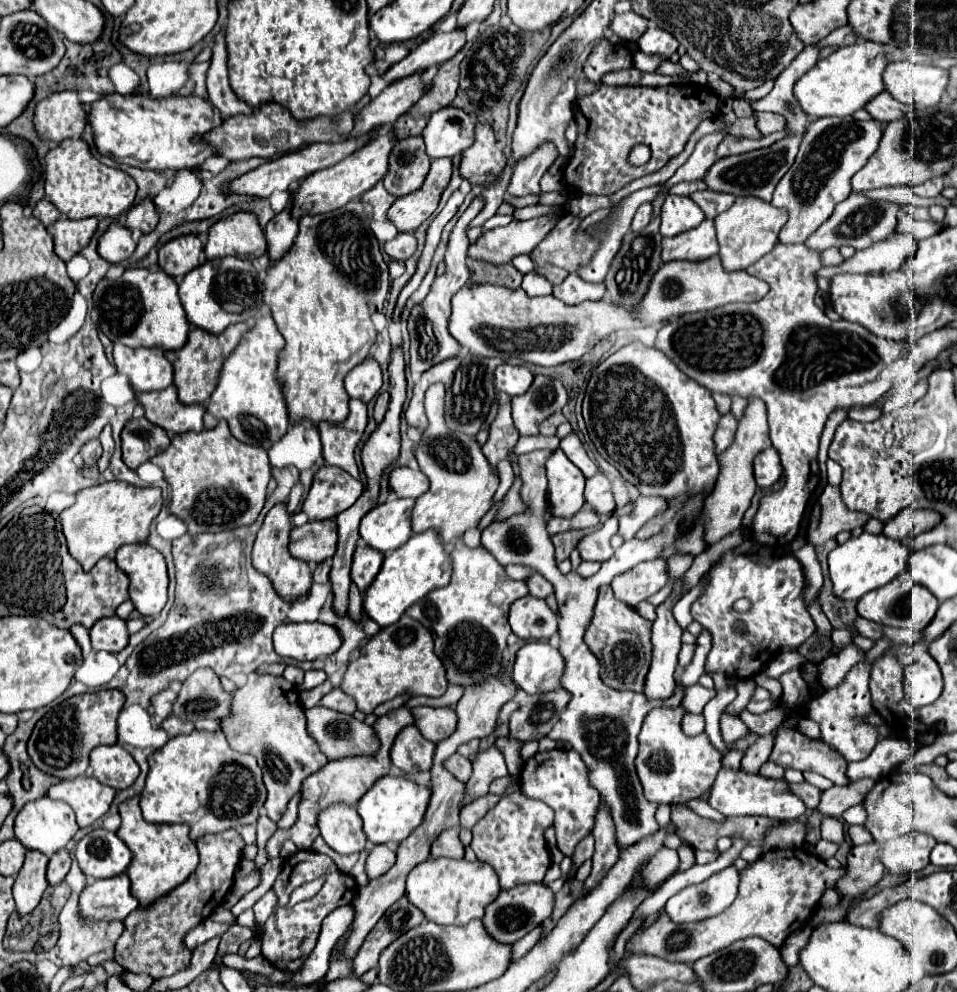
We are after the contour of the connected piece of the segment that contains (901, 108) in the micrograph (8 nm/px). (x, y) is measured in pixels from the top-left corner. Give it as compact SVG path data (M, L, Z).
M881 92L881 94L877 94L877 96L865 106L865 110L867 110L875 120L891 122L891 120L899 120L899 118L907 116L907 112L911 112L911 106L895 100L889 92Z

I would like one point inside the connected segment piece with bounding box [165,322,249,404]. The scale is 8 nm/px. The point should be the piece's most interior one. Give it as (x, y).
(197, 364)

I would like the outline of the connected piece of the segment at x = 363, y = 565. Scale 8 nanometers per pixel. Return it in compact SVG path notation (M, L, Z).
M359 542L355 554L353 554L353 568L351 568L351 580L357 584L357 588L363 592L371 580L379 574L379 568L383 566L383 554L375 548L369 548L367 544Z

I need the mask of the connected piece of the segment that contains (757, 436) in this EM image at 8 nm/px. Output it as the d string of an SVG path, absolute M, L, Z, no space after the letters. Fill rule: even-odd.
M751 398L745 416L739 422L735 442L719 456L721 472L719 472L719 478L717 478L717 484L715 484L713 492L705 500L705 508L703 508L703 514L701 514L701 526L705 530L707 546L717 544L725 536L729 536L737 528L741 528L743 514L751 506L751 498L753 498L753 494L757 490L757 482L753 478L753 456L757 456L761 450L765 450L769 446L771 446L771 440L769 440L765 404L761 400Z

